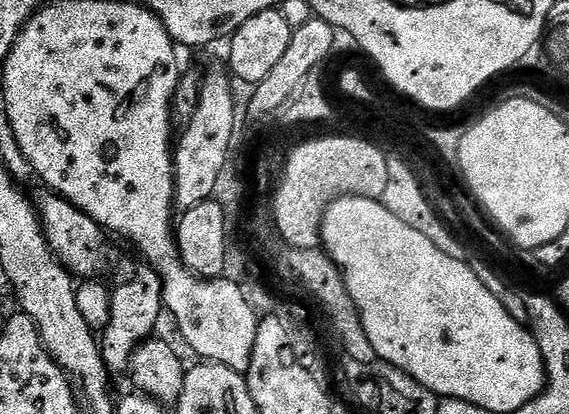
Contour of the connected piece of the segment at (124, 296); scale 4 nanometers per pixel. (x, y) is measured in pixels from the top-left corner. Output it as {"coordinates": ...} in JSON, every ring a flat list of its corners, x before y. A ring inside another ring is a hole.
{"coordinates":[[141,265,129,279,121,281,111,288,110,325,99,340,100,352,109,372,127,372,132,366,134,353,147,339,157,334,156,326,160,323,160,314,165,314,164,286,158,273,150,266]]}

